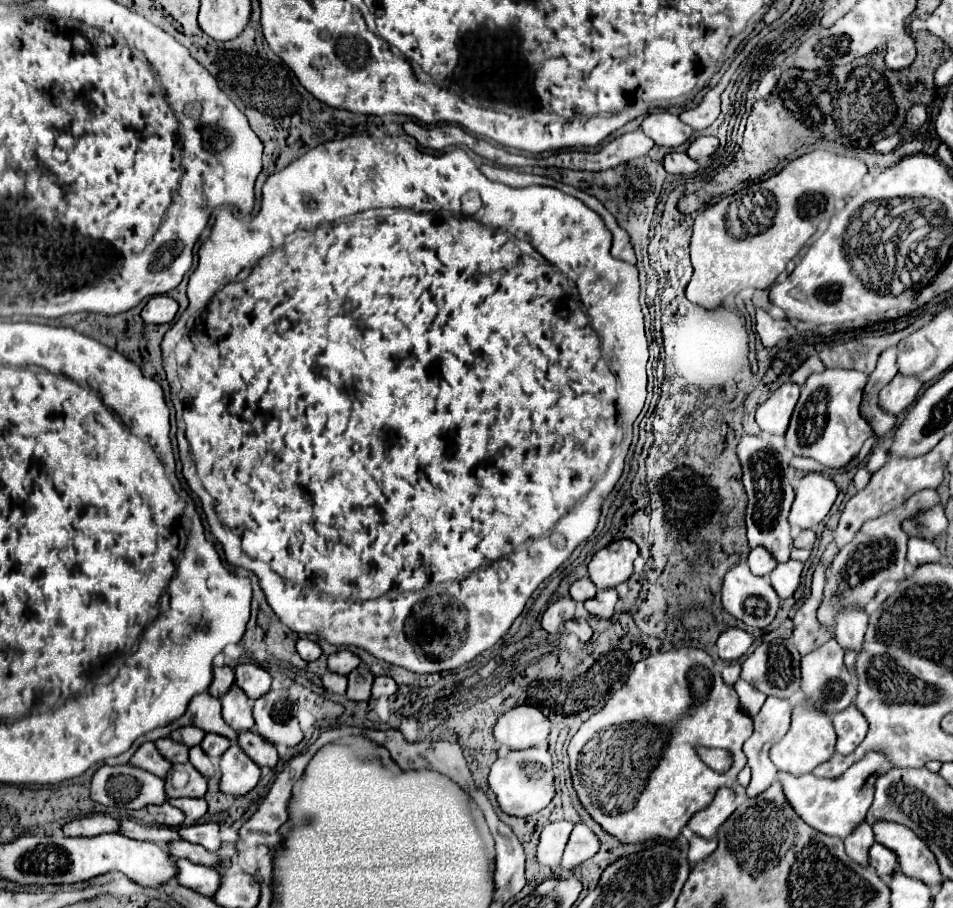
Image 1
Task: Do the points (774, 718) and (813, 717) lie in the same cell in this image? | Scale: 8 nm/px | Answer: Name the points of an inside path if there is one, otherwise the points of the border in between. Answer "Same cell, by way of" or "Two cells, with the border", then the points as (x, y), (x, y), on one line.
Two cells, with the border (779, 771), (774, 766), (769, 753), (772, 746), (780, 742), (788, 733), (791, 726), (792, 710)

